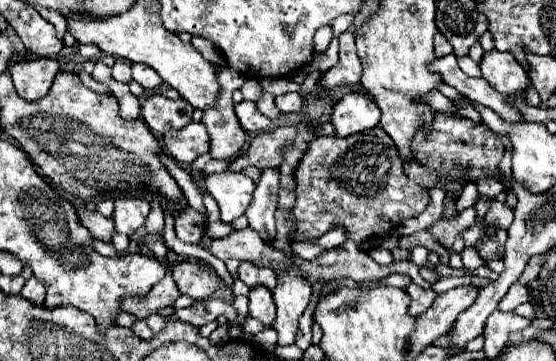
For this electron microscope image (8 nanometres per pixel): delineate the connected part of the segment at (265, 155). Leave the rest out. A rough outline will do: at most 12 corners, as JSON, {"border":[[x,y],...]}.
{"border":[[281,126],[255,136],[249,150],[229,164],[277,168],[283,148],[293,142],[297,126]]}

